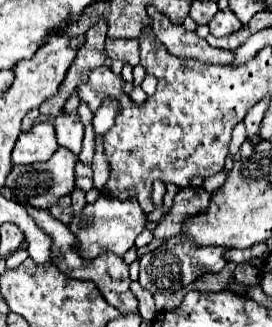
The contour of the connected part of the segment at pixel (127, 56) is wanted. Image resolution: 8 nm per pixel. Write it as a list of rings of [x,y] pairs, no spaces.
[[[106,40],[106,52],[112,60],[120,60],[124,64],[130,64],[132,68],[138,66],[140,62],[140,52],[138,52],[138,40]]]

